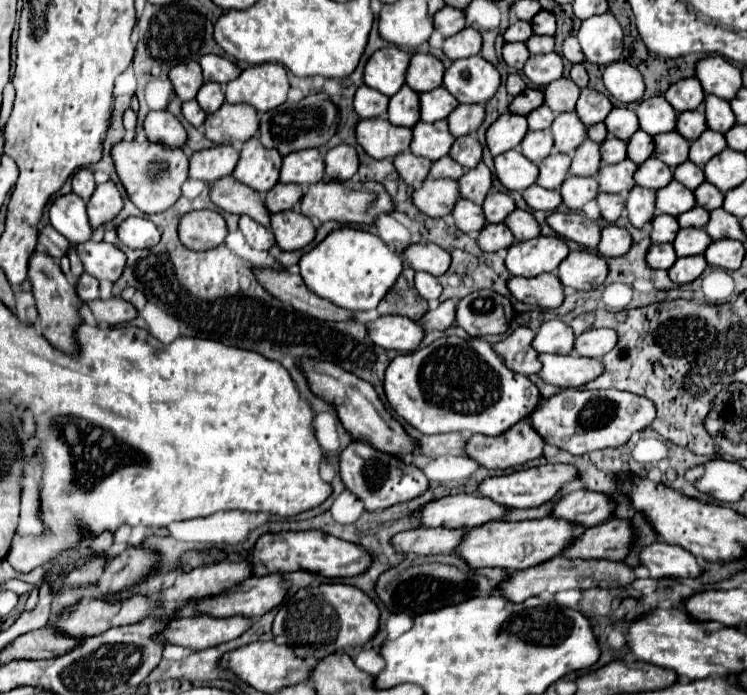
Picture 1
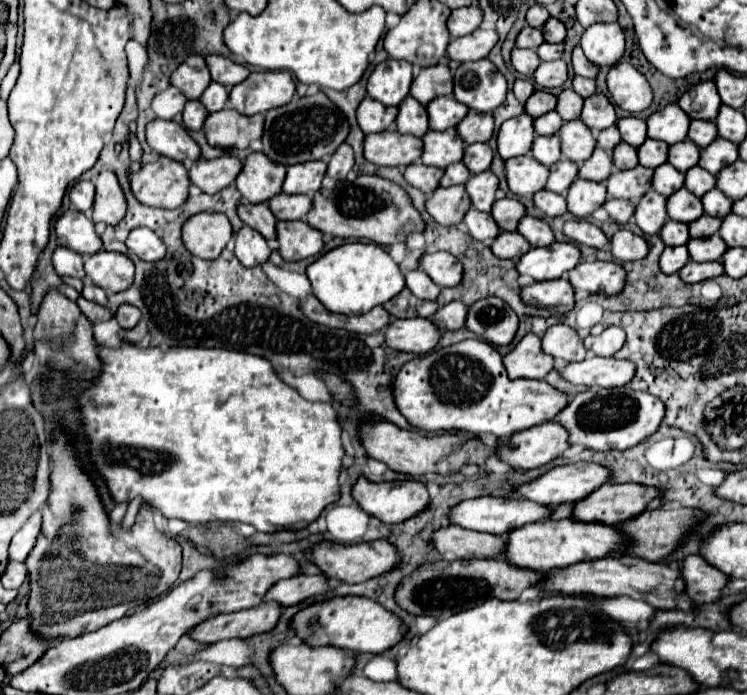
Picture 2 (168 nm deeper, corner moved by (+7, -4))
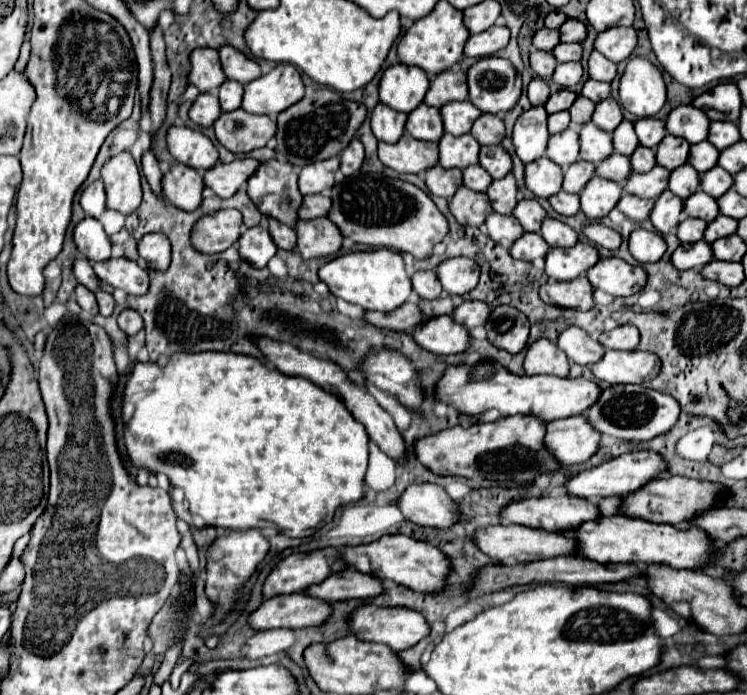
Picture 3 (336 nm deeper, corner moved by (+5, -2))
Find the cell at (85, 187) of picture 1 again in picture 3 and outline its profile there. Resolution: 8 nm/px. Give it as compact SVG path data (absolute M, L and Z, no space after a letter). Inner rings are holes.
M101 179L93 181L83 191L83 195L81 195L81 207L83 207L87 217L93 217L93 219L101 217L101 213L105 211L105 187L103 187Z

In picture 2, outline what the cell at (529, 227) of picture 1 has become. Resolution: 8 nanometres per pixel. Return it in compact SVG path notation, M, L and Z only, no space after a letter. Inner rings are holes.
M525 215L519 221L517 233L521 233L529 241L531 247L543 247L543 245L549 245L553 241L553 233L551 233L549 225L543 219L529 217L529 215Z

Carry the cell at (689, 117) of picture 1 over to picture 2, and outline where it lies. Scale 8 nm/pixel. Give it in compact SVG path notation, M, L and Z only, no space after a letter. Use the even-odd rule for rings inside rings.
M691 121L687 139L691 139L697 147L707 147L717 137L717 127L713 121Z

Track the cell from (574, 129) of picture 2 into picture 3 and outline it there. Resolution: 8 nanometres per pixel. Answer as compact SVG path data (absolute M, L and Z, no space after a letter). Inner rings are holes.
M591 121L581 127L581 159L591 163L601 163L613 153L613 137L593 125Z

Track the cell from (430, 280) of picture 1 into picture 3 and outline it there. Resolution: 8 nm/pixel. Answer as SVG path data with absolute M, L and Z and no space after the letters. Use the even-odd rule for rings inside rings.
M417 271L411 281L413 281L413 291L421 299L431 301L441 295L441 283L439 283L435 271Z

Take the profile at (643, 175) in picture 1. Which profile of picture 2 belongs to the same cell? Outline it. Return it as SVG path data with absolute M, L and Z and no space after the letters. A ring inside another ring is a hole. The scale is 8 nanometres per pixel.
M663 163L661 167L655 169L651 183L657 193L669 197L673 191L677 191L683 185L683 175L677 173L677 169L671 167L669 163Z

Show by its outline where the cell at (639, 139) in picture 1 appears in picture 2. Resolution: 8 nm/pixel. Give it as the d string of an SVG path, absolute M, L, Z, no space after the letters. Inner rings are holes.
M647 139L641 147L637 147L637 159L639 165L643 167L659 167L661 163L667 161L667 143L655 141L655 139Z

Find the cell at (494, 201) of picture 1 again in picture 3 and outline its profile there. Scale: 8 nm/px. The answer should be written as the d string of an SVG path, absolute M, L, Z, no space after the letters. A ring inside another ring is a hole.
M523 199L519 201L519 205L515 207L515 213L513 213L519 223L523 225L525 231L541 231L541 223L543 219L547 217L545 209L539 205L537 199Z

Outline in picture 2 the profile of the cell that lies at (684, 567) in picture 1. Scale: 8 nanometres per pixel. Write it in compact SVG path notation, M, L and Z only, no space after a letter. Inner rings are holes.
M687 555L681 561L679 571L681 571L681 579L685 581L685 593L695 603L709 603L719 599L721 589L729 579L699 555Z

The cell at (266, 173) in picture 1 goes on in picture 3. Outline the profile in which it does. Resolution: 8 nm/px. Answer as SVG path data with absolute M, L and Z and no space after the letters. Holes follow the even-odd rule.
M271 159L261 163L255 175L247 181L247 195L265 217L273 217L289 227L299 221L303 195L297 187L297 171L289 163Z

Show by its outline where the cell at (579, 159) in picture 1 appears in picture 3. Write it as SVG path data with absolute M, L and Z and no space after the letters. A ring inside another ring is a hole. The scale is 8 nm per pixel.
M613 153L611 157L607 157L607 161L603 161L601 165L597 165L595 173L603 179L611 179L611 181L617 181L622 187L622 194L626 195L627 191L625 190L625 181L627 177L631 175L631 161L619 153Z

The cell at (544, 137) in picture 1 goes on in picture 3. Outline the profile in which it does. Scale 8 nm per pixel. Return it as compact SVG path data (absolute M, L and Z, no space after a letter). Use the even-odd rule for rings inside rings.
M567 127L563 133L551 135L545 155L561 169L573 165L579 159L579 131L575 127Z

